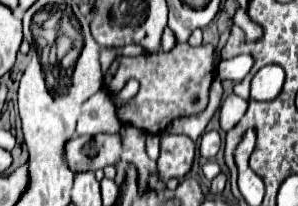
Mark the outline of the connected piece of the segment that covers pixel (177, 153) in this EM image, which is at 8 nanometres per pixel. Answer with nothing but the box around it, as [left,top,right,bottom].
[157,134,195,182]

